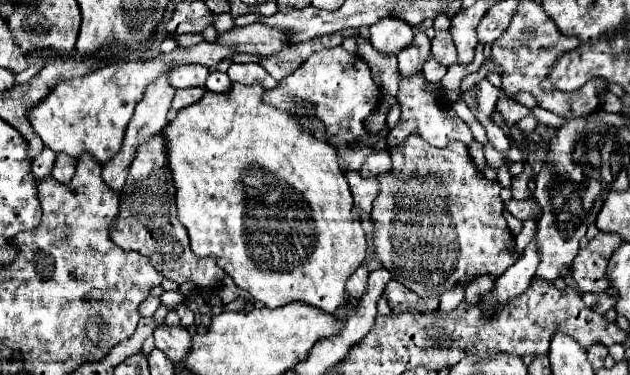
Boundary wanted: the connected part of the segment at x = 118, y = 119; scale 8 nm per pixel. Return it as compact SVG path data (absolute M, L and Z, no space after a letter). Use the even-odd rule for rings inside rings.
M202 42L190 48L176 48L174 52L162 54L154 60L114 62L86 76L60 82L38 106L30 110L28 120L46 148L54 150L56 154L64 152L76 160L82 156L82 152L88 152L104 166L122 148L124 132L134 114L134 108L142 100L146 86L158 78L160 72L164 72L168 66L180 64L204 64L208 68L216 68L222 60L234 58L234 54L238 54L234 48Z

